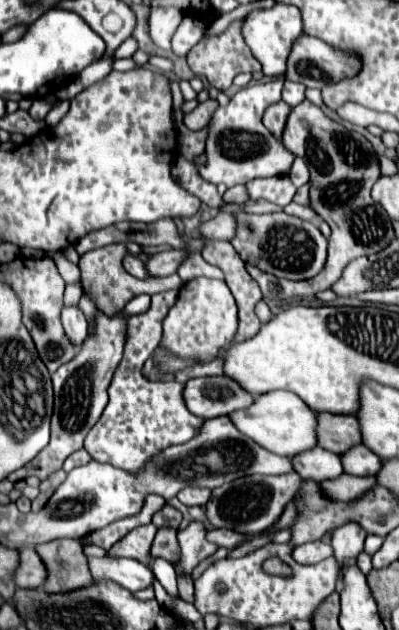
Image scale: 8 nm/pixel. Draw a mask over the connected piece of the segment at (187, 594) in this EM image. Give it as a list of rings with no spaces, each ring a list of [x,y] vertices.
[[[183,576],[179,578],[179,596],[187,602],[195,602],[195,594],[193,594],[193,580],[191,576]]]

